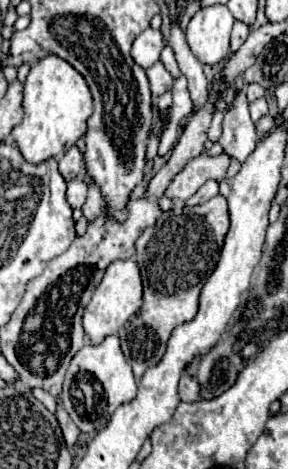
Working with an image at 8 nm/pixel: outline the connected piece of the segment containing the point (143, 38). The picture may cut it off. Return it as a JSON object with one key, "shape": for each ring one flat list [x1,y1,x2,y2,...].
{"shape":[[148,27,134,39,130,55,142,69,148,69,152,63,156,63,156,59,160,59,162,47,162,33]]}

